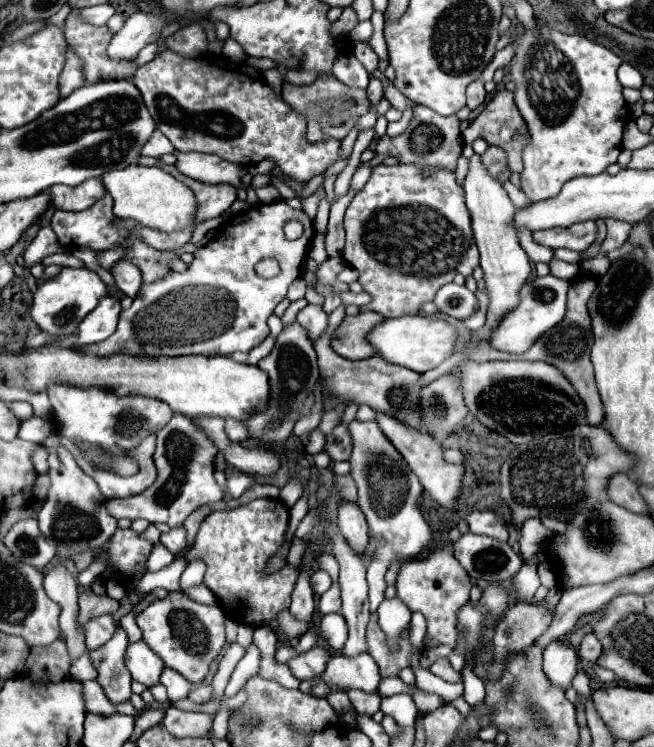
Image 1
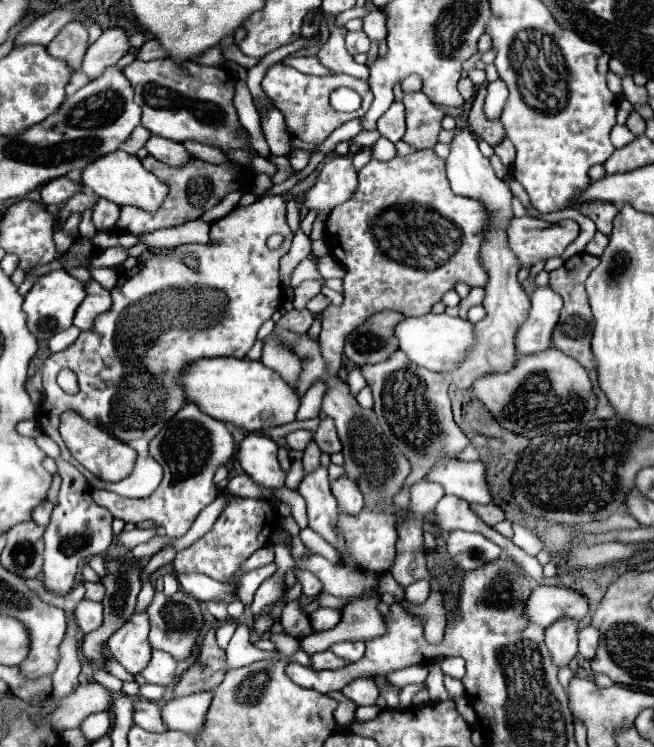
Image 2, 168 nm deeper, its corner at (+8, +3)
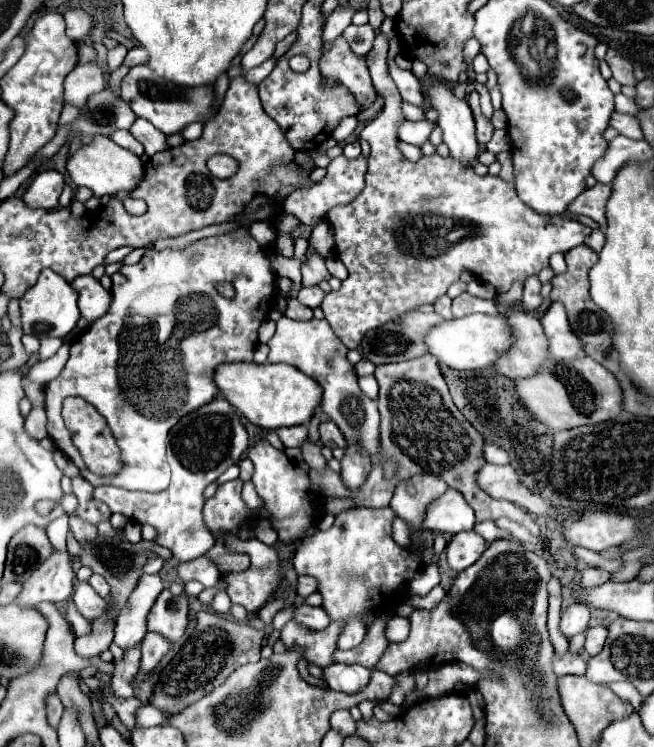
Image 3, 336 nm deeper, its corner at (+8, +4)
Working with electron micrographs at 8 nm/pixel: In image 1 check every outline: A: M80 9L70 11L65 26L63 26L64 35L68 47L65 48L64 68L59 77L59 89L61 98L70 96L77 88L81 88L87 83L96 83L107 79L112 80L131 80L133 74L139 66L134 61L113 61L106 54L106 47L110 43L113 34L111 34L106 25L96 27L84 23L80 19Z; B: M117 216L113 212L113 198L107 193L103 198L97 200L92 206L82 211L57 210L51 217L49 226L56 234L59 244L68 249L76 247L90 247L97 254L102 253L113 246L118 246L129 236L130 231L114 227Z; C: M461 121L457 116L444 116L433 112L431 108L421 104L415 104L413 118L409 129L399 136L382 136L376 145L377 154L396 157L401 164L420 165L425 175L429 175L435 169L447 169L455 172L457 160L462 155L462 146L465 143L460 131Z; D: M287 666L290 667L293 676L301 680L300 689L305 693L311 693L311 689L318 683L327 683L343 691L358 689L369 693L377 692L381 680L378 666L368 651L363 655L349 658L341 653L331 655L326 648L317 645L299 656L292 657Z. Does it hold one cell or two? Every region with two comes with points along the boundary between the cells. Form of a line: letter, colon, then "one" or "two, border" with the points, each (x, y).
A: two, border (68, 45), (83, 62), (83, 76), (87, 82)
B: one
C: one
D: two, border (331, 655), (323, 672), (312, 679), (305, 679), (302, 682)

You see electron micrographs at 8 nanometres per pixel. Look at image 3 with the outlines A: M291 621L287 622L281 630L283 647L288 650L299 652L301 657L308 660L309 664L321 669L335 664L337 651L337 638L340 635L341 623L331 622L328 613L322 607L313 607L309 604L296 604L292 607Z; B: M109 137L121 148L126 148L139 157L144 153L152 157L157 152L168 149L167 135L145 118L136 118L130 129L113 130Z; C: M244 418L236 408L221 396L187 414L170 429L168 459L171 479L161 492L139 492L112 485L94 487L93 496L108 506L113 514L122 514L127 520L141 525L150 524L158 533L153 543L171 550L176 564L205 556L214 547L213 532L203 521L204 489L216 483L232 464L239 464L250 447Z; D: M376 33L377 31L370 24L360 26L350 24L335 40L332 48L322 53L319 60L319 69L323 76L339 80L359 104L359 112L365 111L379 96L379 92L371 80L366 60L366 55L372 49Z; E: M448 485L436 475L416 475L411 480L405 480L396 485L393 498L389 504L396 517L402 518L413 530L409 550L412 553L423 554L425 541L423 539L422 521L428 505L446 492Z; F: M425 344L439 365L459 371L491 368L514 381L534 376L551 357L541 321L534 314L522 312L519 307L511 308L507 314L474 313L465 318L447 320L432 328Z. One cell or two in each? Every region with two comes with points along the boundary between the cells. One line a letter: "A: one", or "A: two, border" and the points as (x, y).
A: two, border (291, 621), (305, 629), (313, 630), (323, 629), (331, 623)
B: two, border (129, 129), (131, 135), (144, 148), (145, 152)
C: one
D: two, border (342, 35), (355, 53), (365, 55)
E: one
F: two, border (506, 314), (507, 320), (514, 330), (515, 344), (507, 354), (502, 355), (489, 367)

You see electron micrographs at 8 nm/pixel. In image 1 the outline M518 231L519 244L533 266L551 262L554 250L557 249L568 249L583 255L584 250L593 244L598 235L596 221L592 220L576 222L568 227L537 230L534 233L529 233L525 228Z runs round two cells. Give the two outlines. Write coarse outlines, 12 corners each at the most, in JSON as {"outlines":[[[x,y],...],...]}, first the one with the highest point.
{"outlines":[[[596,221],[532,233],[536,244],[583,255],[597,239]],[[521,228],[519,244],[533,266],[553,260],[554,250],[536,244]]]}

